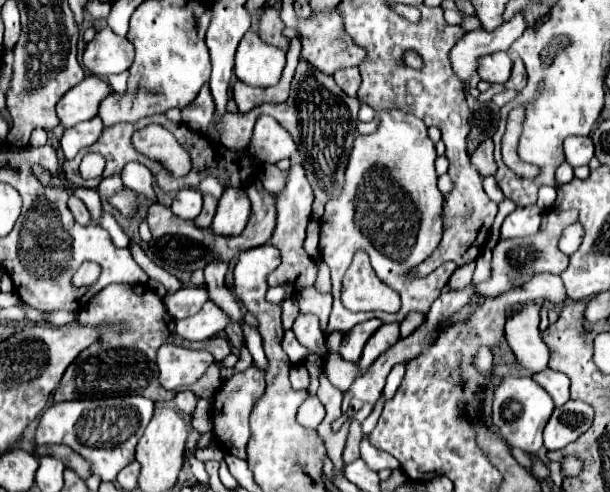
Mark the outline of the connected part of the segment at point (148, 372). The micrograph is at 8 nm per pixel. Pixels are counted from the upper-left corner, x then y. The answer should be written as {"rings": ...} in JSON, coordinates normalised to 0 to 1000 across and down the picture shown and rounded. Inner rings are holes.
{"rings":[[[184,577],[164,589],[138,630],[128,638],[128,654],[226,654],[207,679],[187,679],[174,671],[161,695],[144,703],[105,756],[95,793],[89,797],[89,817],[111,813],[157,813],[157,809],[187,809],[187,805],[236,805],[252,817],[282,813],[289,793],[269,793],[259,776],[256,711],[272,699],[302,699],[289,683],[285,646],[272,634],[266,606],[243,589],[243,581],[216,577]]]}

